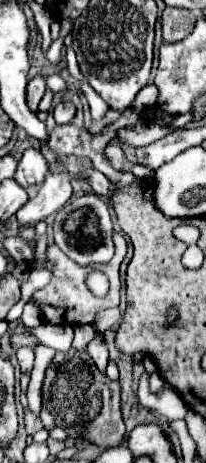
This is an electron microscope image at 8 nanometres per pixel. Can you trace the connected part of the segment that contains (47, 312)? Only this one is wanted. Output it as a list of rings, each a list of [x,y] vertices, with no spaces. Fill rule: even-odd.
[[[114,232],[114,246],[116,246],[116,254],[113,258],[104,265],[95,264],[93,266],[78,266],[76,262],[72,262],[58,246],[48,246],[48,252],[46,252],[46,260],[44,260],[44,266],[36,266],[38,262],[32,260],[32,268],[46,268],[52,272],[52,280],[48,282],[48,286],[44,286],[42,290],[34,292],[32,296],[32,302],[42,310],[42,320],[46,324],[52,324],[52,326],[62,326],[62,324],[68,324],[68,326],[84,326],[84,324],[92,324],[96,314],[100,310],[106,310],[106,308],[114,308],[120,304],[120,264],[126,256],[126,240],[122,238],[122,234]],[[92,270],[100,270],[102,274],[108,276],[108,282],[110,282],[110,290],[104,298],[100,296],[94,296],[88,286],[86,286],[86,276],[92,272]],[[76,272],[78,272],[78,282],[76,282]],[[70,286],[74,290],[74,286],[78,288],[78,292],[70,292]]]

